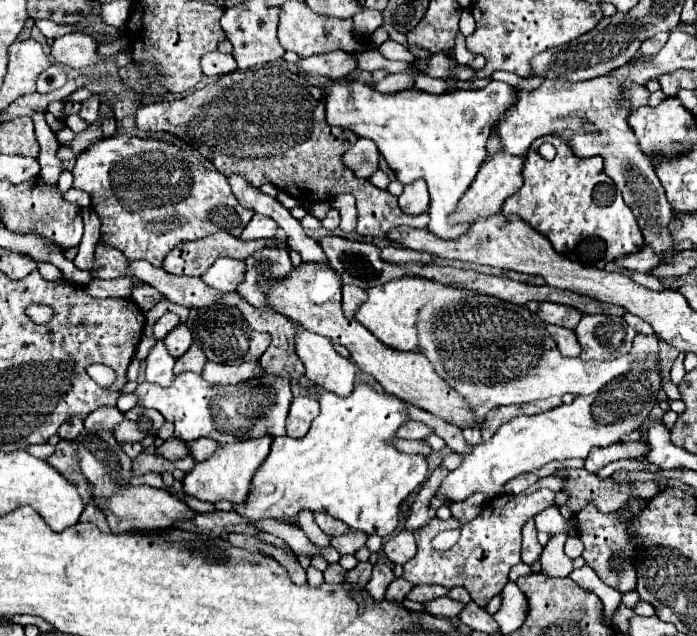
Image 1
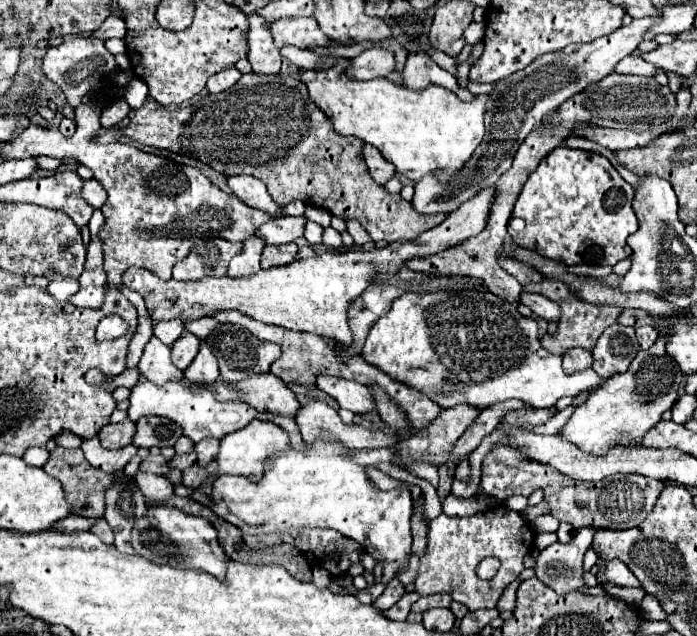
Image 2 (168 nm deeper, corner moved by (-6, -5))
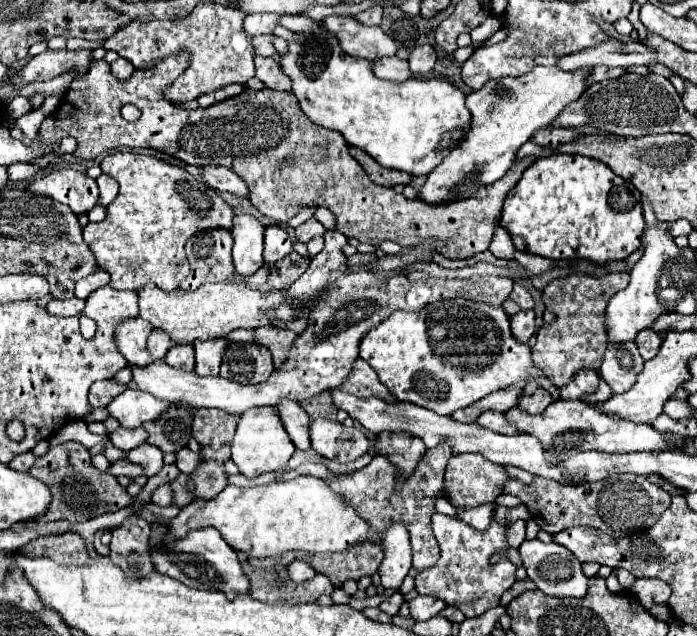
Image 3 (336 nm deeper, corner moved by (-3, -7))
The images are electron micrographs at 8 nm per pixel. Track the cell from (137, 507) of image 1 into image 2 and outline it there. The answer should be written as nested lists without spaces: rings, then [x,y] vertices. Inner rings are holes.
[[[153,507],[145,517],[135,521],[131,545],[137,555],[153,563],[167,563],[169,567],[203,571],[225,583],[227,553],[223,553],[215,527],[203,517],[185,515],[183,511],[173,507]]]

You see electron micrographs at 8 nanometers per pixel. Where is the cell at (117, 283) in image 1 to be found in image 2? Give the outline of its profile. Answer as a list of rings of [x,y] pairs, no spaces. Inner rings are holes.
[[[83,287],[75,295],[69,297],[69,303],[75,307],[101,307],[103,303],[103,287]]]

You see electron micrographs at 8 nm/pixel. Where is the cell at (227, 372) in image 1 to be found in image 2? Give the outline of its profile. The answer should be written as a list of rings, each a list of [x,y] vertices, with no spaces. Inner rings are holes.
[[[271,373],[247,377],[235,385],[243,393],[245,401],[257,411],[295,417],[301,407],[295,393],[279,377],[275,377]]]

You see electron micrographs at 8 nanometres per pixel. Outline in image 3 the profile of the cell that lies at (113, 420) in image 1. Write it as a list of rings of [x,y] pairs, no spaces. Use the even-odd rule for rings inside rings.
[[[118,427],[114,433],[108,435],[108,439],[114,443],[114,447],[130,451],[130,449],[134,449],[134,447],[138,447],[146,441],[146,433],[144,433],[142,427],[136,427],[136,429]]]

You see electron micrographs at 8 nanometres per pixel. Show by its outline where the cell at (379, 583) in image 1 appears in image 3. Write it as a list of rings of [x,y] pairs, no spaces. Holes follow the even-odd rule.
[[[394,593],[394,595],[386,597],[386,599],[380,603],[380,609],[382,609],[384,613],[388,613],[388,615],[396,615],[398,609],[400,609],[400,605],[402,605],[402,601],[404,601],[404,595],[402,595],[402,593]]]

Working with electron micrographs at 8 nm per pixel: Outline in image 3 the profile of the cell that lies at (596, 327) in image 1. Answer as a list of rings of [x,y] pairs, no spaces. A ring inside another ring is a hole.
[[[634,341],[608,343],[598,373],[614,393],[624,393],[634,385],[642,363],[644,359],[640,357]]]

